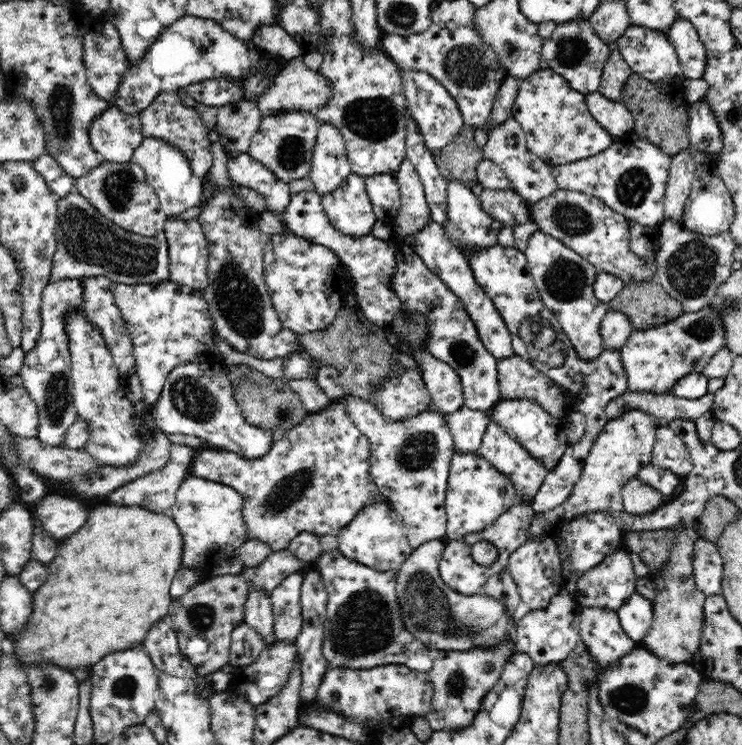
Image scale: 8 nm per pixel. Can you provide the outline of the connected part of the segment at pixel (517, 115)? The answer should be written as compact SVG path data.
M546 67L535 70L528 78L519 81L512 116L525 132L529 151L548 165L560 166L596 156L618 139L590 115L585 95L570 87L562 75Z

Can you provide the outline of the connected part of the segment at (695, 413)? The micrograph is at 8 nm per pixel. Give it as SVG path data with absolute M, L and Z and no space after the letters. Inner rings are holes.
M710 378L708 380L708 393L700 398L687 399L675 397L670 394L654 394L653 392L626 392L604 406L608 418L618 417L630 409L640 409L650 414L653 418L662 420L665 424L676 419L692 419L708 412L714 404L714 392L724 386L724 378Z

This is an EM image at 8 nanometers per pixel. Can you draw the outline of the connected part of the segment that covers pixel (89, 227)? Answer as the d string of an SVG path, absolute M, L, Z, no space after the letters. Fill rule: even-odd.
M56 193L53 195L57 202L57 250L49 282L96 276L108 278L114 284L126 285L170 281L169 245L164 232L156 236L133 234L100 215L80 193L63 197L58 197Z

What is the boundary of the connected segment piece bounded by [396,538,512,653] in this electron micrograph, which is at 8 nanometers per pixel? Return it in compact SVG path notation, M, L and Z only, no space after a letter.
M442 538L428 540L415 548L400 570L396 571L397 599L404 626L433 653L492 648L508 638L508 624L512 620L507 615L506 607L490 596L461 595L448 587L438 571L445 548Z

